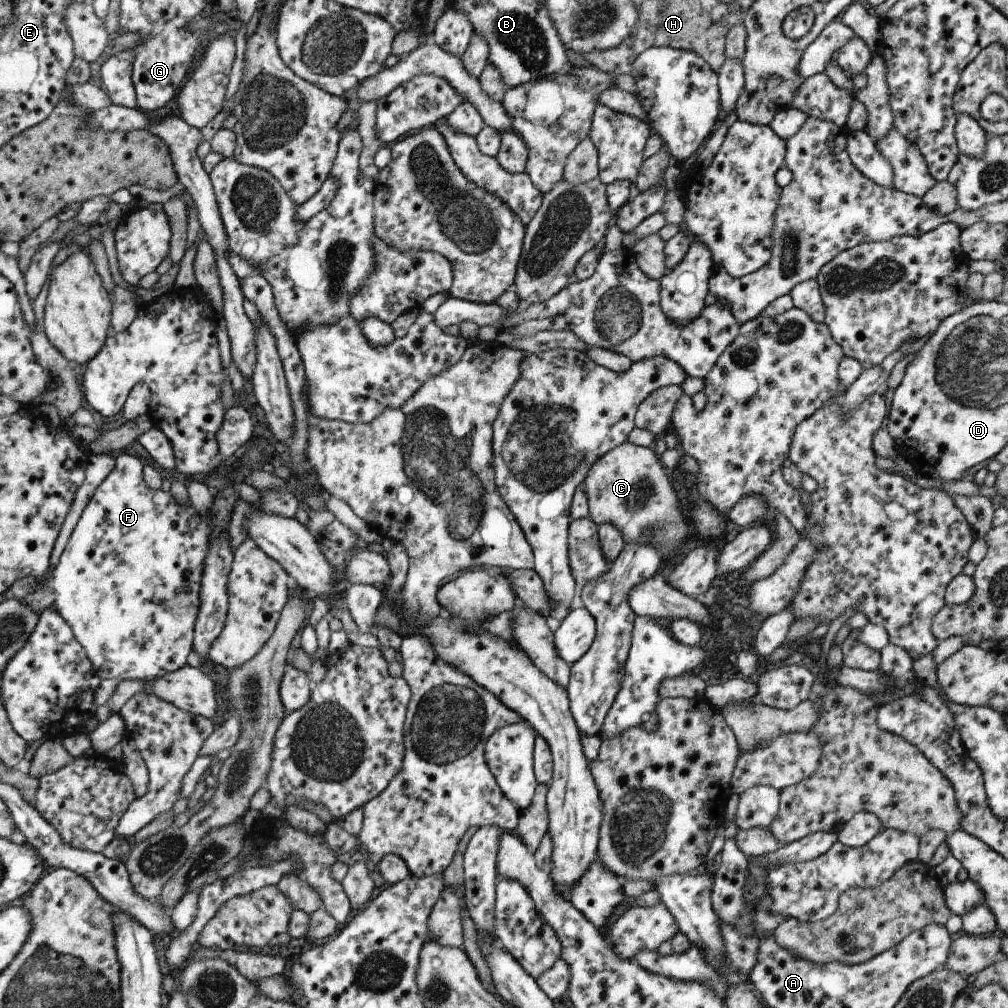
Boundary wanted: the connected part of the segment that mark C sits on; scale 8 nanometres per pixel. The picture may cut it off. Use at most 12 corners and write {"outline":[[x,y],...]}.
{"outline":[[628,441],[582,486],[588,516],[665,560],[688,534],[669,473]]}

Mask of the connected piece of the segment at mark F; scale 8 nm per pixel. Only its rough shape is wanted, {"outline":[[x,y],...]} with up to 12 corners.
{"outline":[[119,454],[22,604],[101,680],[186,665],[212,515]]}

